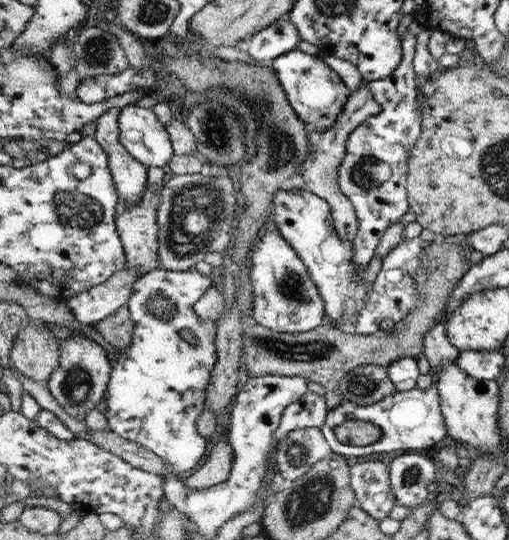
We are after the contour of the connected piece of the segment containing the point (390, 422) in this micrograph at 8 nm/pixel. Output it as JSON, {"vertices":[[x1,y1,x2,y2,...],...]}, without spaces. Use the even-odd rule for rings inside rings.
{"vertices":[[433,379,432,384,427,389,415,387,411,391,396,391,394,395,389,395,369,406,359,406,355,403,344,401,339,407,328,411,325,424,320,428,320,431,332,451,346,458,361,457,373,453,391,453,391,451,399,451,399,449,420,451,435,446,447,435,440,402,437,384,435,379],[349,420,361,420,375,424,383,430,383,437,379,441,366,446,340,443,335,436,335,429]]}

